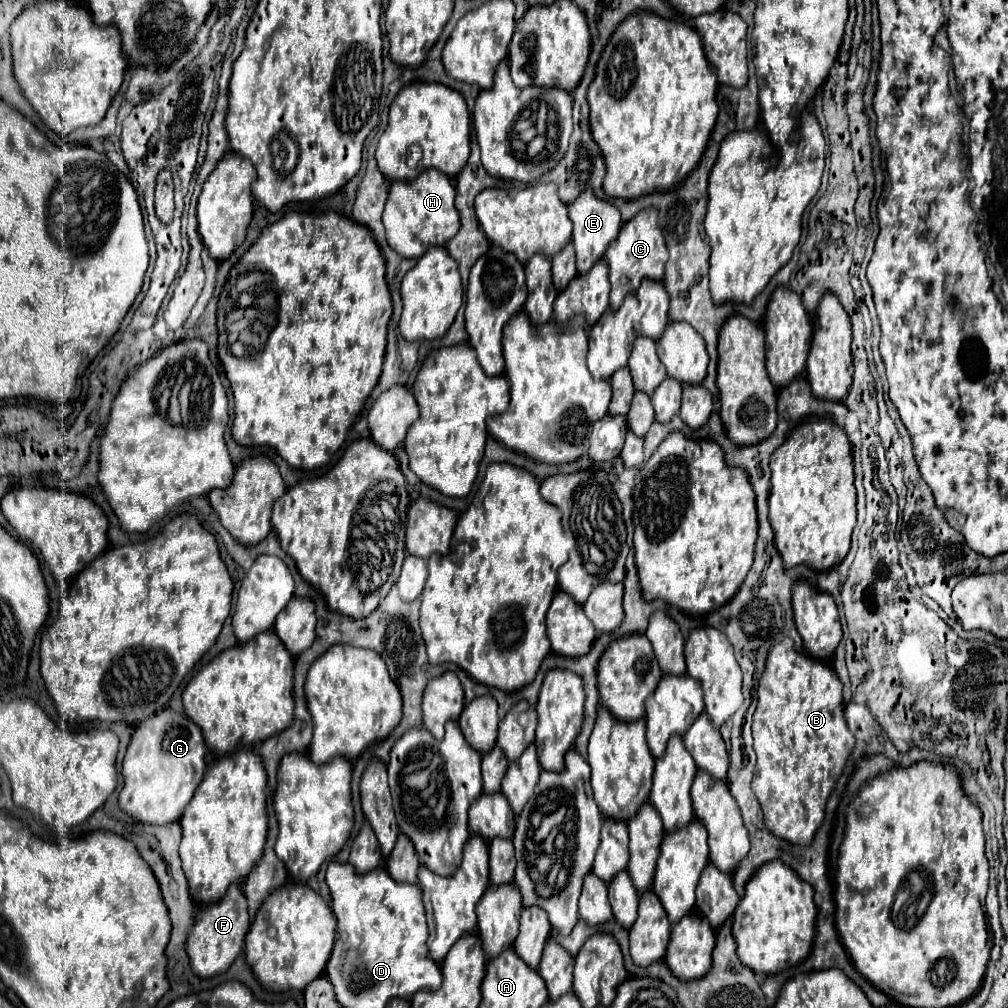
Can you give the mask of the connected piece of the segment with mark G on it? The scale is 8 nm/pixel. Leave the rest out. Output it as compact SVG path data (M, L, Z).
M163 709L161 713L155 713L151 721L143 721L143 725L137 725L121 765L123 773L123 789L119 793L121 811L149 825L169 825L171 821L179 821L183 809L191 801L193 791L197 789L197 785L203 779L203 773L207 770L206 752L205 737L201 729L189 717L175 713L171 709Z

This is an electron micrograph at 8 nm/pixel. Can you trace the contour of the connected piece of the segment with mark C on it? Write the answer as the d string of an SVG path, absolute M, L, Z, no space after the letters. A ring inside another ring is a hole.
M653 207L639 211L631 221L623 225L619 237L611 243L605 257L609 263L609 281L611 281L611 309L619 309L623 297L627 293L637 291L641 279L663 279L663 269L669 259L669 251L665 247L665 239L657 225L657 211Z

